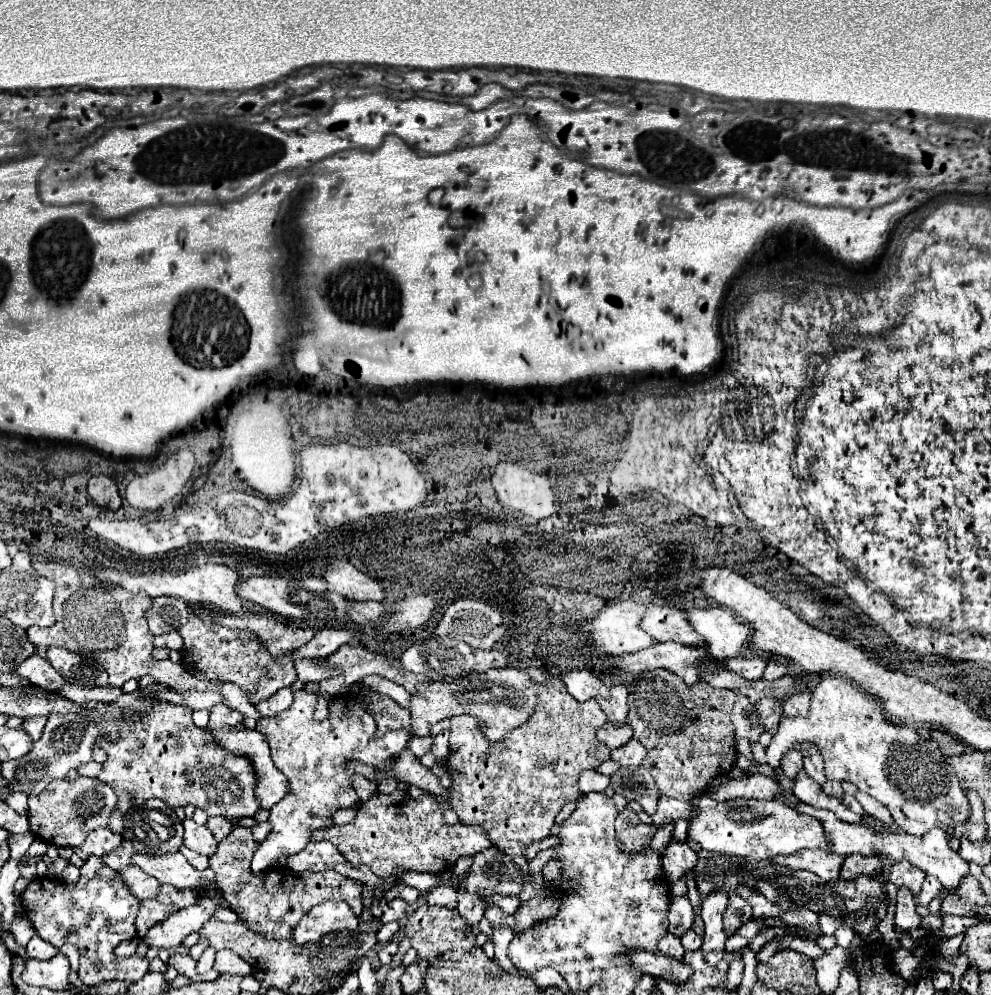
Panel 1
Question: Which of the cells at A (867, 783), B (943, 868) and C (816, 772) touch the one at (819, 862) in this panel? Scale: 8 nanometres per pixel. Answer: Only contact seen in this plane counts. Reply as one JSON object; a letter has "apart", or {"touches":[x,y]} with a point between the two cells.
{"A":"apart","B":{"touches":[838,854]},"C":"apart"}

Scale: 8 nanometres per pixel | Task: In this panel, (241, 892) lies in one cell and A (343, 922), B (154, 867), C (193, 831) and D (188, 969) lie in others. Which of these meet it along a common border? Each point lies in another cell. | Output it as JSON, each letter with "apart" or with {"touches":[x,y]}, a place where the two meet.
{"A":{"touches":[322,903]},"B":{"touches":[213,871]},"C":{"touches":[216,850]},"D":"apart"}

